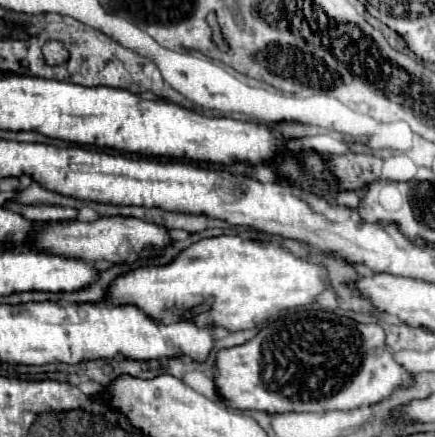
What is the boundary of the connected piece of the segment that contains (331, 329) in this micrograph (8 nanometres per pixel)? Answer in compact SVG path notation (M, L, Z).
M295 311L263 327L251 341L217 353L219 377L215 379L219 395L233 409L257 409L265 413L289 411L347 411L373 405L387 399L397 389L409 389L415 383L413 373L401 367L385 345L385 333L379 325L361 325L349 317L317 311Z

